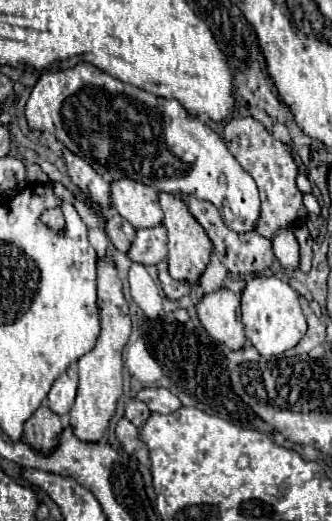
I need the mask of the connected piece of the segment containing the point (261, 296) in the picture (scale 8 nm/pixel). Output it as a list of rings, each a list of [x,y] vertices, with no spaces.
[[[254,277],[248,281],[242,293],[240,319],[246,327],[246,337],[260,355],[282,355],[284,351],[296,347],[306,333],[306,319],[296,291],[278,277]]]

